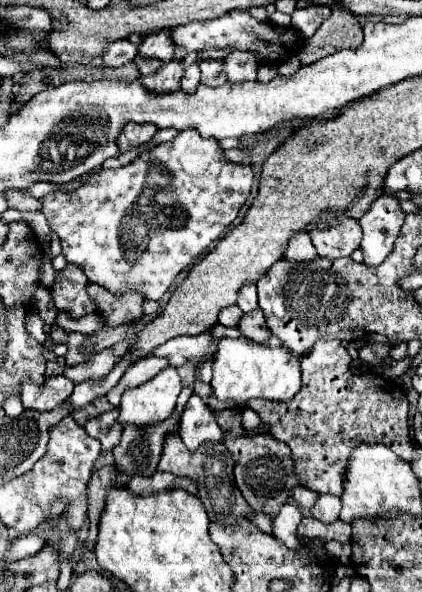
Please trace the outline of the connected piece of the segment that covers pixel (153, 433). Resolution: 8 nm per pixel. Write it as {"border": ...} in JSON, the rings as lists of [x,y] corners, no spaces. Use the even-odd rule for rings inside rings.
{"border":[[[174,412],[166,420],[152,424],[152,426],[124,426],[124,434],[120,444],[112,450],[116,458],[116,466],[128,474],[140,474],[150,476],[156,472],[160,454],[162,454],[162,442],[172,428],[176,428],[180,422],[180,414]]]}

